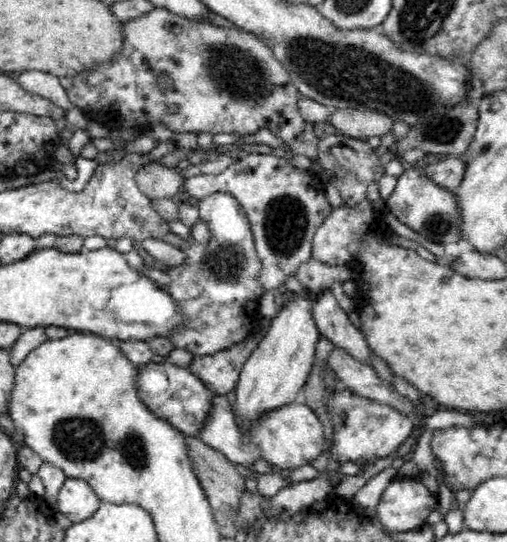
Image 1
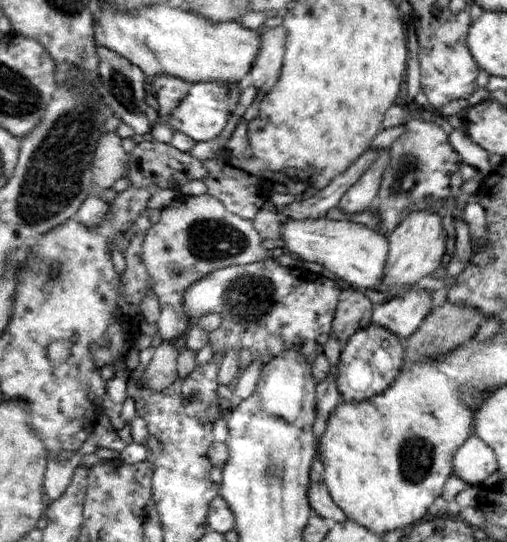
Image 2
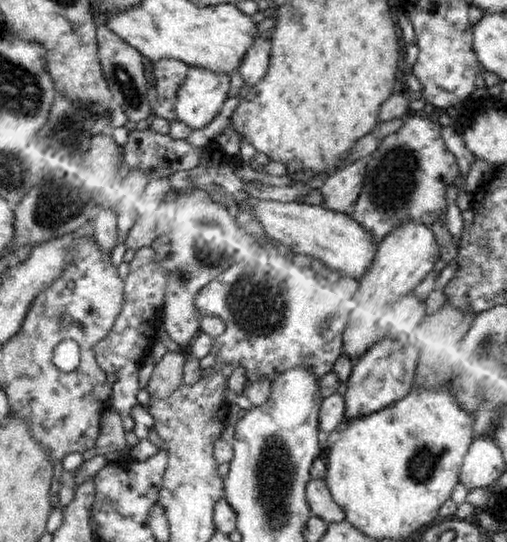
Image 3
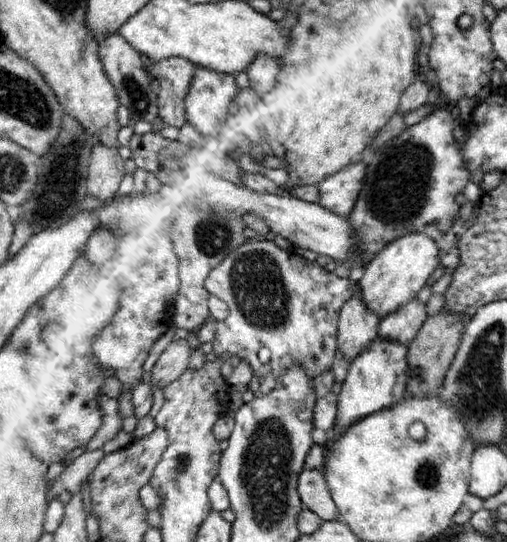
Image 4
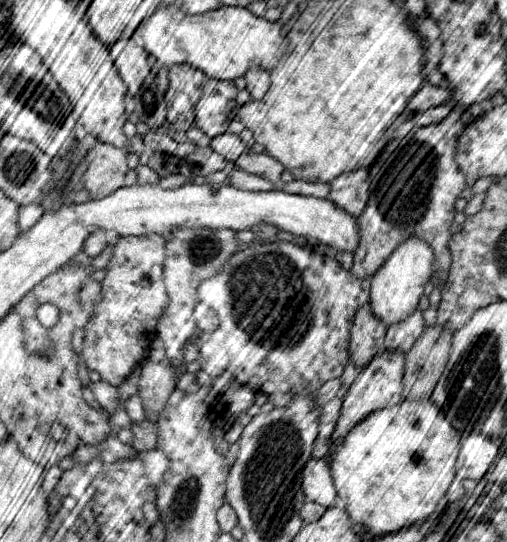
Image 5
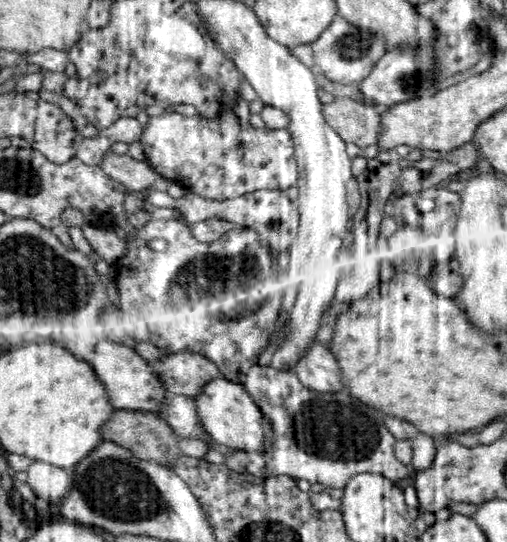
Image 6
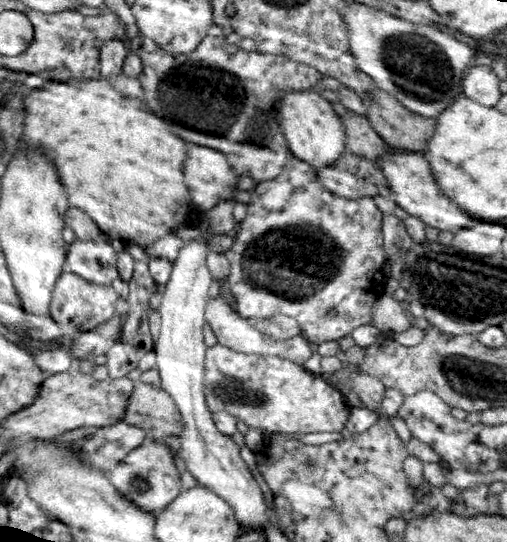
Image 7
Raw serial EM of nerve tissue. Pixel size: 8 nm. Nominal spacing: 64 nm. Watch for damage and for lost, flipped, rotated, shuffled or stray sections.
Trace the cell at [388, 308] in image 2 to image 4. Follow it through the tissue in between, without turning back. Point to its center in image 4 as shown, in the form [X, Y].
[403, 325]

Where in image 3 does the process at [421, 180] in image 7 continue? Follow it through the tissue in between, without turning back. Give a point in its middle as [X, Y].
[387, 372]

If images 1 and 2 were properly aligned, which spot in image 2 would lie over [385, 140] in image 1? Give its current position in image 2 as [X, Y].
[127, 137]

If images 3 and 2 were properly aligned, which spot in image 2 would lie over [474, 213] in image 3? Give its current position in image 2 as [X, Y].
[481, 206]

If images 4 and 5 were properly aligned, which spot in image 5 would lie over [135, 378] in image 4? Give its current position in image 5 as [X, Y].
[122, 388]

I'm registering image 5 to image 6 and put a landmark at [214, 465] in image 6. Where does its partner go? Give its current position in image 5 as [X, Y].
[440, 306]

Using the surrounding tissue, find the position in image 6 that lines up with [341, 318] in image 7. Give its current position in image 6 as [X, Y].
[148, 244]

